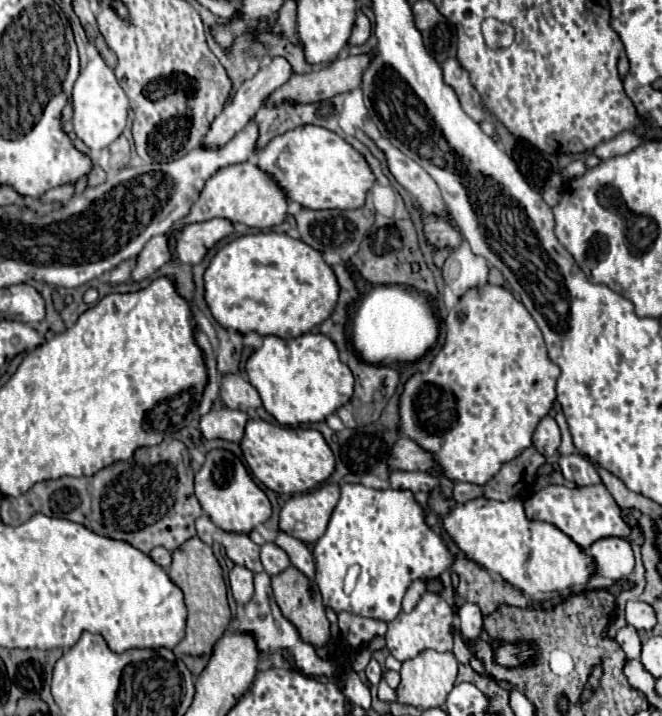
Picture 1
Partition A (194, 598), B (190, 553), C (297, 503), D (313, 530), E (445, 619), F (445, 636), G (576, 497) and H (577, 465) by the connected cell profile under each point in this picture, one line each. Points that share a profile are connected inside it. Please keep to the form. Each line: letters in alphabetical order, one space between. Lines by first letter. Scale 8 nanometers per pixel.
A B
C D
E F
G
H

